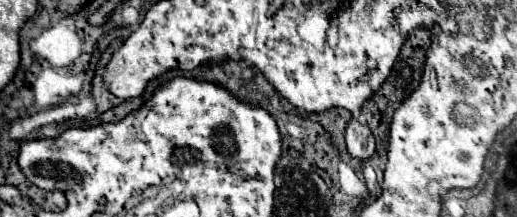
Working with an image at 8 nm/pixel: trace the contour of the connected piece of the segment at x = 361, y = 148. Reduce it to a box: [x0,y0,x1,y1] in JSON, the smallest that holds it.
[344,115,376,159]

